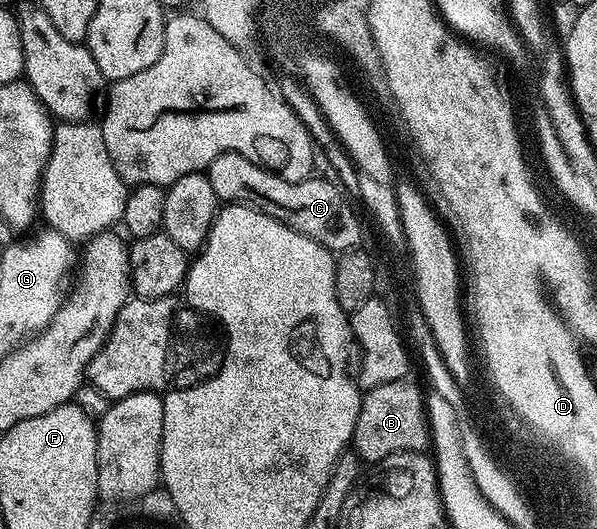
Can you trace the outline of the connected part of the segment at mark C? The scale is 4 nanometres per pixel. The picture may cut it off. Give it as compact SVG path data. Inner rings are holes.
M241 154L218 156L210 163L206 173L210 188L214 188L221 203L254 208L333 252L343 252L361 245L360 222L351 204L334 183L324 178L313 176L301 182L288 182L255 162L246 160L246 156Z

